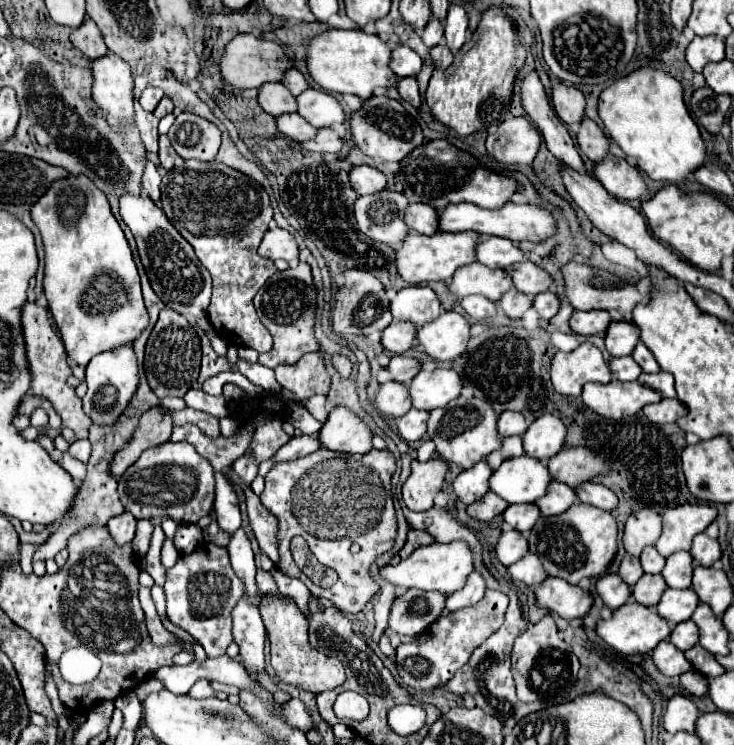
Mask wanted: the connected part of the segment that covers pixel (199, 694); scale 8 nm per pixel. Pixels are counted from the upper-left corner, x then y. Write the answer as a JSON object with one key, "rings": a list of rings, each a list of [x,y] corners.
{"rings":[[[204,679],[198,680],[196,684],[190,689],[189,695],[197,699],[203,699],[207,697],[217,697],[219,699],[227,699],[225,693],[215,691],[211,686],[210,682]]]}

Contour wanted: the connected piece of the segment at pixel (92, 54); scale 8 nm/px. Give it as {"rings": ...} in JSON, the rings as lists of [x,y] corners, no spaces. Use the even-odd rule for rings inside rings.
{"rings":[[[85,19],[85,23],[77,29],[71,31],[71,43],[83,51],[83,55],[89,57],[89,61],[101,59],[107,55],[107,47],[103,43],[101,31],[97,29],[97,25],[91,19]]]}

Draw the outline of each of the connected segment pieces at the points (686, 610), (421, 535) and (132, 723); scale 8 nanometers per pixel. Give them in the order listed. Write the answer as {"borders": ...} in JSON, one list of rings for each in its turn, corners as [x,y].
{"borders":[[[[667,589],[657,603],[657,613],[673,627],[681,621],[687,621],[693,615],[693,609],[699,605],[697,595],[691,589]]],[[[411,529],[411,531],[407,533],[407,541],[405,541],[403,549],[401,549],[397,555],[393,555],[393,557],[391,557],[391,563],[393,563],[393,565],[397,565],[401,559],[409,557],[409,555],[411,555],[411,553],[413,553],[417,547],[423,547],[423,545],[431,545],[431,543],[433,543],[433,537],[431,537],[429,533]]],[[[133,691],[121,693],[115,699],[115,707],[123,711],[123,729],[137,729],[141,721],[141,703],[137,701],[137,695]]]]}

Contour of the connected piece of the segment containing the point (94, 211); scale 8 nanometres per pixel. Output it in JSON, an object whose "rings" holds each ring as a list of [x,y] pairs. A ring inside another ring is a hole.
{"rings":[[[69,175],[53,183],[31,207],[31,219],[43,237],[43,293],[61,333],[67,357],[85,367],[95,355],[135,341],[147,327],[149,315],[143,305],[129,243],[109,209],[105,193],[85,175]]]}

